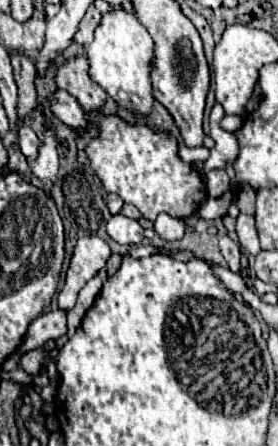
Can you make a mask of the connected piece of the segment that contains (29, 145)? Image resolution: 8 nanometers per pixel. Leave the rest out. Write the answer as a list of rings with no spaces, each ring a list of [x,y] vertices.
[[[21,126],[19,128],[19,148],[27,158],[35,158],[37,156],[37,148],[39,148],[39,138],[37,134],[29,128],[29,126]]]

